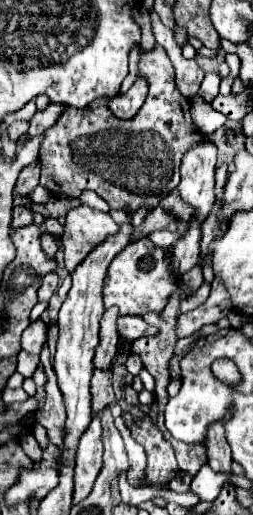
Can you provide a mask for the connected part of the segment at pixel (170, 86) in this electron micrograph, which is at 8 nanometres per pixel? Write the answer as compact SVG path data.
M156 46L152 52L142 54L140 74L148 78L150 90L144 106L138 110L134 118L130 120L116 118L108 108L108 98L98 98L96 102L92 102L92 106L84 110L66 106L64 112L58 116L56 124L44 132L44 140L40 144L40 166L42 166L40 184L50 194L78 198L80 192L88 188L88 190L94 190L98 196L102 196L114 210L122 210L124 206L128 206L130 210L136 210L140 206L156 208L158 202L178 186L180 182L178 168L180 168L182 154L192 144L200 142L204 136L196 132L192 124L190 102L176 88L174 68L162 46Z

